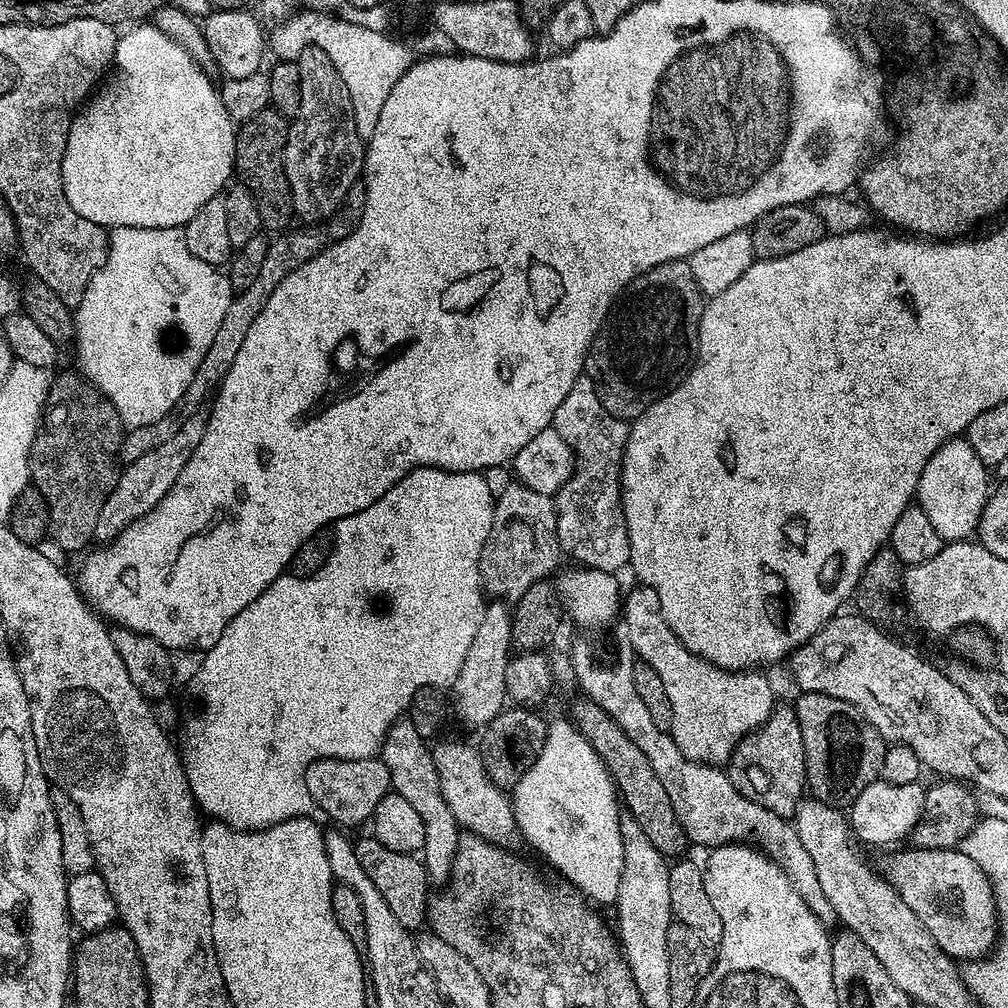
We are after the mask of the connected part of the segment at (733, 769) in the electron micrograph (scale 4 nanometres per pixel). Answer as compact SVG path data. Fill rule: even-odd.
M773 707L770 718L749 734L732 752L726 771L734 790L758 806L766 806L785 818L796 815L796 807L806 794L806 750L802 742L802 726L798 726L795 707Z

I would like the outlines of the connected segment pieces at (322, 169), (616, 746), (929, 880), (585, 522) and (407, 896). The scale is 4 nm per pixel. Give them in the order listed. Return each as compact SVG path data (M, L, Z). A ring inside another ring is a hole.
M306 46L296 63L302 79L302 101L298 114L291 119L288 128L286 150L283 152L283 168L290 182L293 213L306 222L320 222L330 217L349 194L355 182L361 179L364 166L365 141L358 134L354 122L353 103L342 76L338 74L329 55L316 46Z
M580 698L572 708L570 719L577 730L584 735L586 742L594 746L600 761L612 776L612 782L618 789L623 807L632 813L638 826L642 826L646 838L650 838L650 842L654 842L654 846L666 858L681 855L683 848L689 847L690 841L674 814L674 806L670 806L666 790L662 790L658 774L654 774L654 766L650 766L650 758L646 758L646 754L638 750L638 745L630 742L626 730L622 730L622 726L618 726L618 722L614 722L614 718L610 718L610 714L606 714L606 710L602 710L602 706L598 706L592 700Z
M909 847L909 852L896 852L882 867L882 875L889 884L894 886L894 890L904 899L906 906L910 906L910 910L914 910L914 914L918 914L918 918L922 922L922 926L926 926L926 930L930 930L930 934L934 938L934 942L938 942L938 946L947 956L951 956L957 962L971 962L981 959L991 953L998 939L998 921L996 919L996 896L992 893L992 884L986 878L986 874L978 866L978 862L974 862L965 852L956 848L917 848Z
M586 375L576 379L570 394L562 401L562 406L554 410L552 427L570 446L576 456L576 469L572 476L556 491L554 503L556 506L556 540L560 544L561 553L565 557L573 556L577 565L594 570L619 573L619 568L627 569L630 558L630 534L626 534L626 518L622 506L622 493L620 491L620 475L624 451L628 441L629 421L620 420L602 402L596 393L592 379Z
M374 838L355 841L358 862L362 862L362 870L366 870L366 878L378 886L382 898L386 898L386 906L390 906L394 918L402 922L402 926L409 930L416 930L421 923L425 923L428 914L428 902L430 899L430 881L427 867L419 855L411 852L399 852L390 850L390 846L382 846Z

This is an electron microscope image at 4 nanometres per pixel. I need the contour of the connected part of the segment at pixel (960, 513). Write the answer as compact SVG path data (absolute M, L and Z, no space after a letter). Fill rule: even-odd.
M964 438L946 441L926 462L914 500L930 518L930 526L938 530L941 541L966 540L979 529L980 515L990 495L988 476L990 480L989 469Z

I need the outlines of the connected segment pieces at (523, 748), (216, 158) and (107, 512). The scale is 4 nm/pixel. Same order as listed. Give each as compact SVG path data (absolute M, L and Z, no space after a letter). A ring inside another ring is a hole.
M519 706L505 707L483 729L484 737L478 741L480 757L486 766L486 774L499 788L511 790L522 778L526 768L534 766L542 746L546 742L549 721L540 717L539 711Z
M148 26L133 27L136 28L133 32L128 32L125 36L123 33L117 39L114 71L107 77L107 80L109 79L108 85L106 85L106 80L103 87L73 115L72 125L68 131L68 141L66 142L66 154L60 164L60 177L66 194L66 202L70 202L70 206L74 206L74 210L82 218L100 225L105 230L121 228L122 226L183 229L184 225L190 222L190 218L194 218L194 214L198 214L198 210L202 210L202 206L206 206L206 202L210 202L210 198L221 195L225 191L226 185L233 179L236 167L236 134L238 128L230 118L230 114L226 114L226 106L222 106L222 98L217 85L215 83L212 85L208 81L204 74L205 69L196 63L193 56L181 44L174 42L174 38L170 38L164 31L155 26L144 27Z
M203 411L196 412L194 418L188 418L182 424L182 430L178 430L178 434L170 438L170 442L162 442L162 446L150 450L150 454L142 454L142 458L124 464L119 469L114 490L110 490L106 502L102 502L102 514L98 514L95 535L97 541L115 540L122 530L126 530L126 526L130 526L138 518L154 510L154 506L169 492L174 482L178 482L178 474L182 474L182 466L186 466L198 442L202 442L205 419Z

